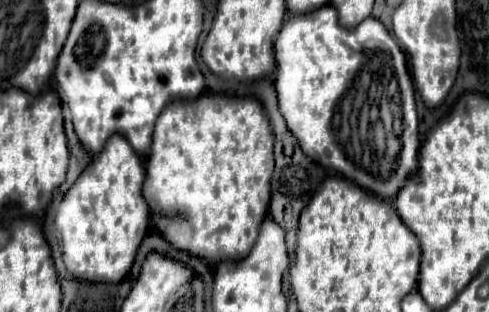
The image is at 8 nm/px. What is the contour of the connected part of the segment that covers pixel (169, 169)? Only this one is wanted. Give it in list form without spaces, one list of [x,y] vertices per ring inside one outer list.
[[[203,94],[197,100],[175,100],[157,118],[153,146],[143,184],[151,210],[151,224],[167,244],[205,260],[211,266],[223,260],[241,260],[257,240],[259,226],[267,218],[273,174],[273,132],[257,100],[239,100]]]

